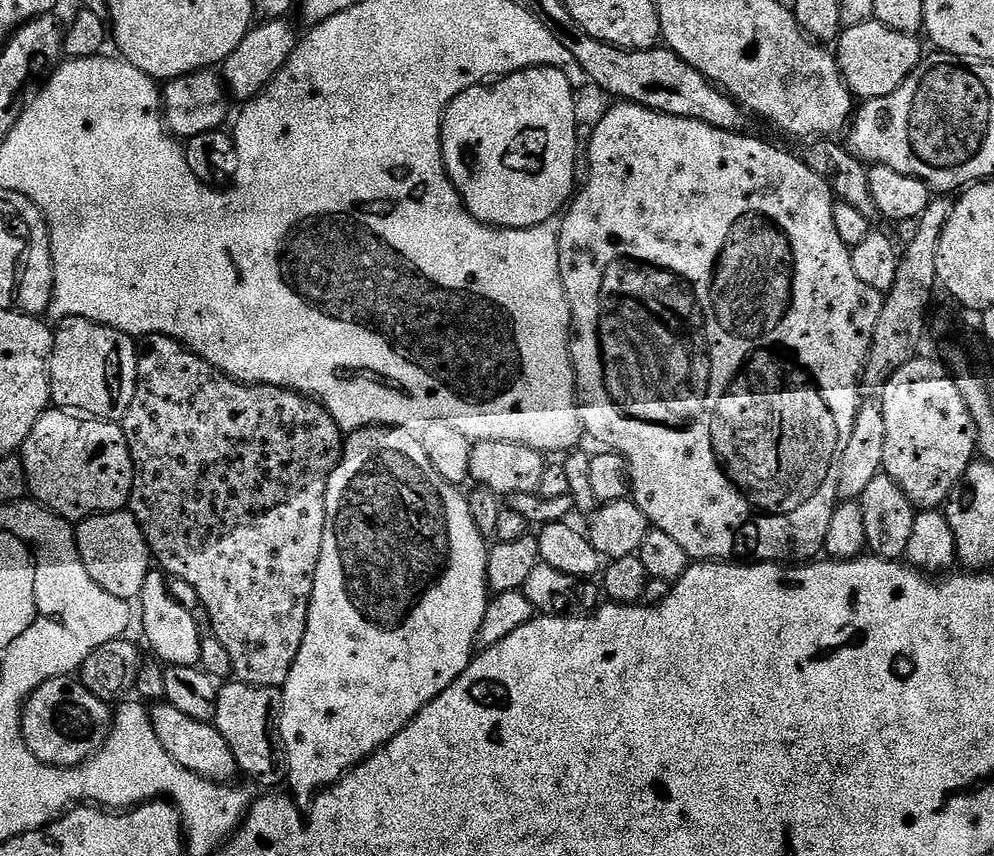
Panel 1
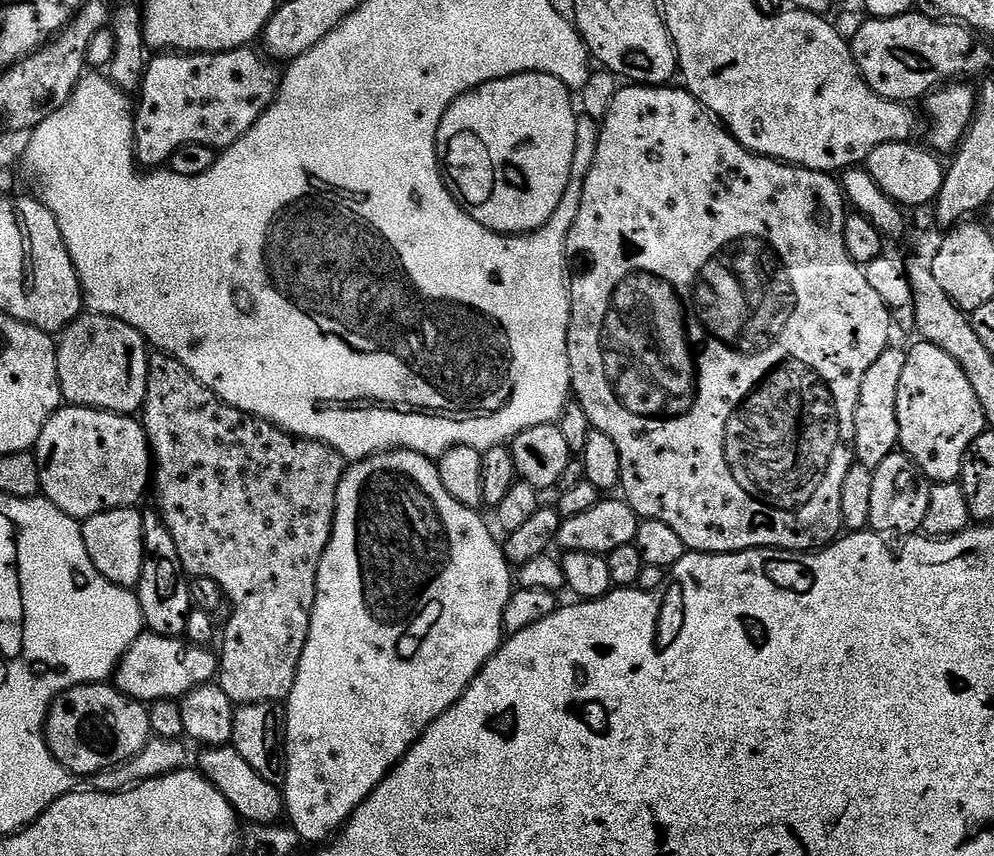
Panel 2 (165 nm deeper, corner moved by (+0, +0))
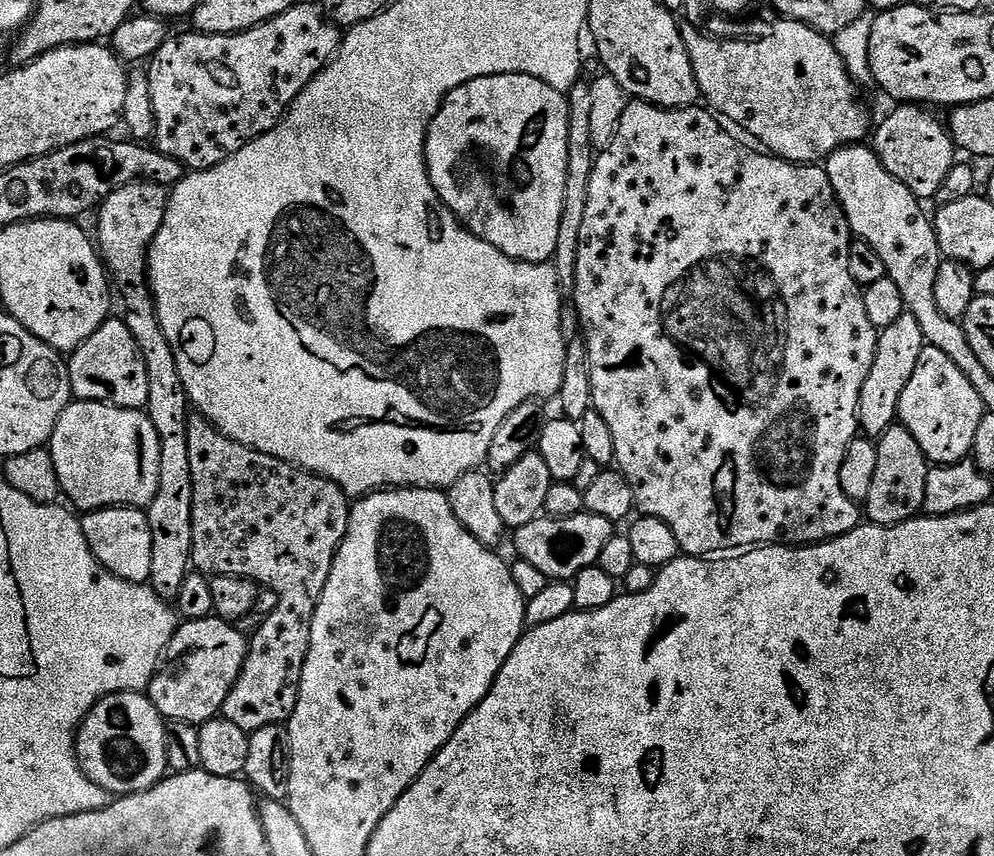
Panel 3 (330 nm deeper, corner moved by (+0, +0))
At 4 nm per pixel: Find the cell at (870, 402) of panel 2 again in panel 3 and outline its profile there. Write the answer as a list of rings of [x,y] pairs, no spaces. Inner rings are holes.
[[[911,314],[898,318],[894,326],[886,326],[879,333],[874,366],[870,366],[870,374],[866,374],[866,382],[862,382],[862,394],[858,398],[858,424],[865,437],[879,438],[887,428],[897,423],[902,390],[906,390],[906,382],[910,382],[924,347],[922,327]]]

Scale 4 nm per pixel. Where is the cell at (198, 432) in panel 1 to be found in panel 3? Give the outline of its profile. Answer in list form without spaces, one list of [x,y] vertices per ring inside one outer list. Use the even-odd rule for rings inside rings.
[[[199,414],[193,415],[188,421],[188,445],[190,478],[194,486],[192,568],[217,576],[244,576],[265,589],[273,588],[276,591],[276,605],[261,622],[260,629],[251,633],[244,665],[230,694],[226,694],[222,709],[225,719],[242,726],[244,732],[251,734],[262,726],[287,721],[296,708],[302,666],[306,666],[306,654],[310,650],[310,626],[314,622],[314,610],[318,610],[322,590],[326,590],[326,578],[330,578],[334,558],[346,538],[350,497],[325,476],[303,471],[284,460],[223,436],[209,420]]]

